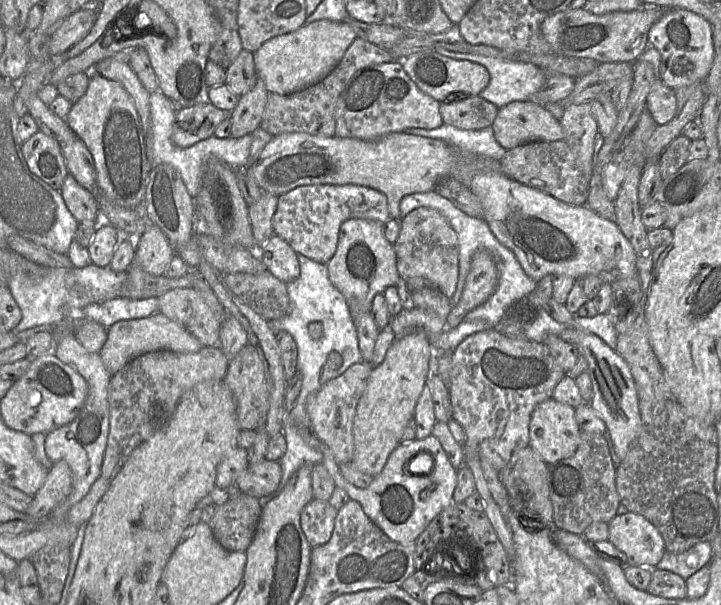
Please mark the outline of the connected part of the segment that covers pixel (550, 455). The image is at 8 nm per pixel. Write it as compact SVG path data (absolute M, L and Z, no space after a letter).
M553 398L535 407L529 424L529 445L547 465L569 458L576 452L582 431L575 410Z

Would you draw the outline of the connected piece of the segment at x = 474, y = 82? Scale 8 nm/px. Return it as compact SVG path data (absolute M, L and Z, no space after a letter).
M434 50L416 52L402 60L401 64L417 87L440 103L452 93L463 93L468 97L479 95L490 81L490 74L484 66L467 60L452 59Z

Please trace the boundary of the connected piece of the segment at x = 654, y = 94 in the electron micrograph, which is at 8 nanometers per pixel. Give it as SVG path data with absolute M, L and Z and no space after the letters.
M657 78L650 88L646 100L648 110L658 125L668 123L676 114L677 101L674 89Z

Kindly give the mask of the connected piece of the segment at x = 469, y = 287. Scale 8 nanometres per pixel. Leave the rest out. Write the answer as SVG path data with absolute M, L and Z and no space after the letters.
M486 249L476 251L471 259L470 271L460 301L449 313L443 331L456 328L470 311L487 301L497 282L498 269L493 254Z

